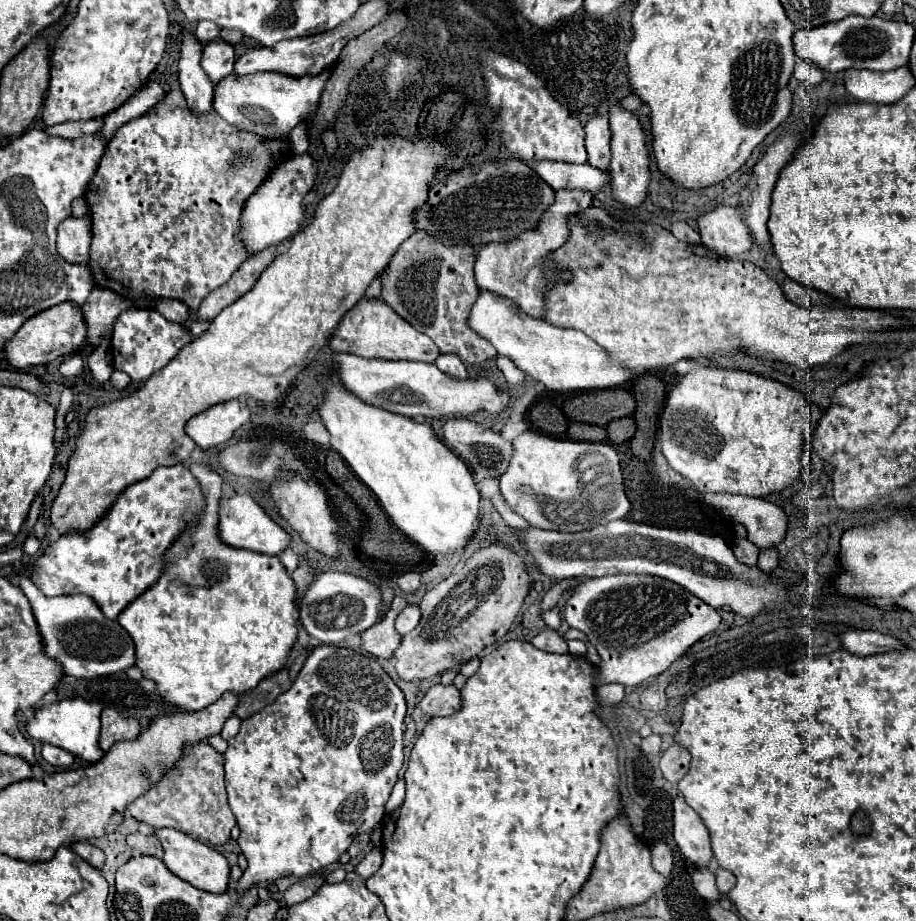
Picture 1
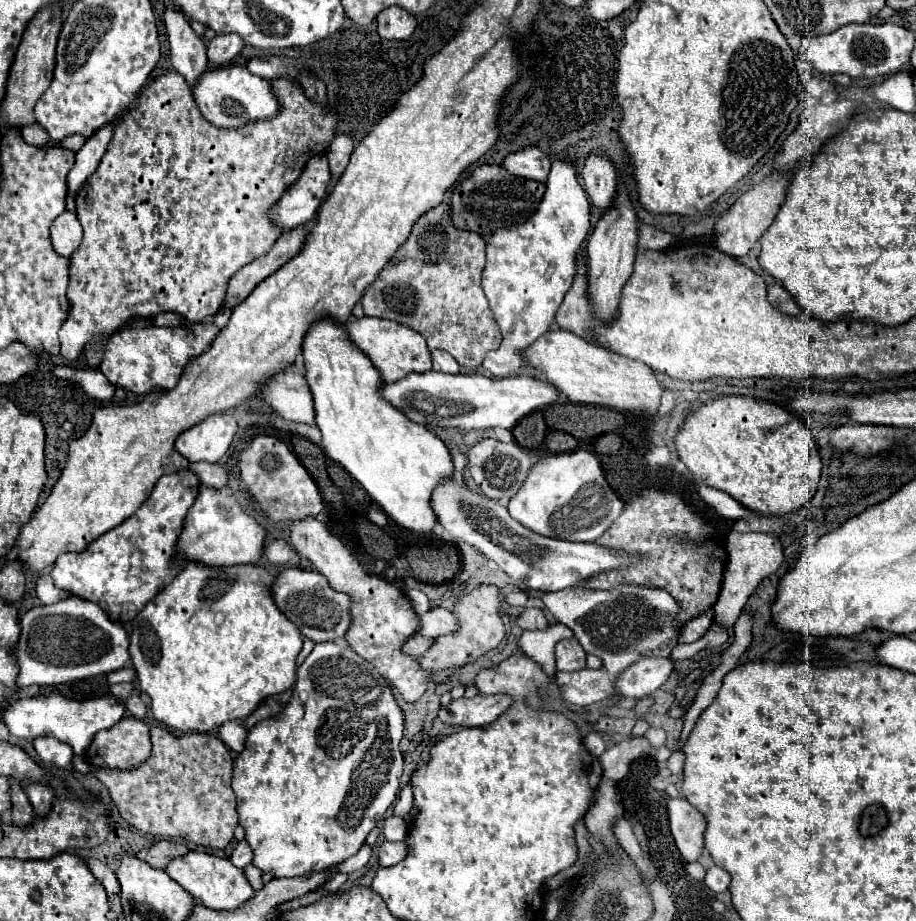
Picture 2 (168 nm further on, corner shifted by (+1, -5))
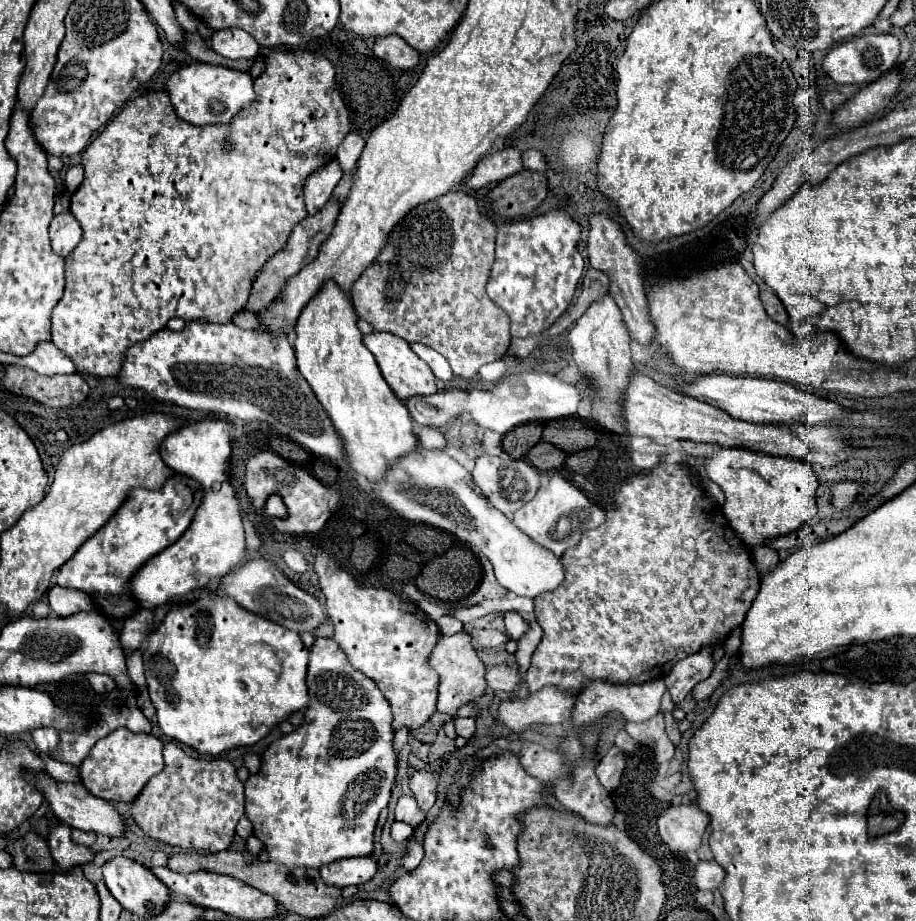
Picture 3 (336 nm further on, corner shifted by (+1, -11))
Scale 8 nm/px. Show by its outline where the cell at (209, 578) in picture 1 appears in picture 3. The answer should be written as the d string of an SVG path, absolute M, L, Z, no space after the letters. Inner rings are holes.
M210 594L188 606L174 606L160 628L146 638L142 652L148 692L156 706L160 730L164 736L204 756L218 756L230 748L252 746L268 736L270 730L292 712L308 708L308 648L300 640L300 634L246 612L230 598L216 598Z

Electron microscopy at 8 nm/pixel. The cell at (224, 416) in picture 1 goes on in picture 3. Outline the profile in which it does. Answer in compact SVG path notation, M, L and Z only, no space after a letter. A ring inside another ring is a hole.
M200 420L200 422L190 422L182 426L180 430L170 432L162 446L160 446L160 456L166 462L170 470L182 476L190 476L192 480L198 480L204 488L210 488L214 482L224 482L224 466L226 460L230 458L230 426L226 420Z

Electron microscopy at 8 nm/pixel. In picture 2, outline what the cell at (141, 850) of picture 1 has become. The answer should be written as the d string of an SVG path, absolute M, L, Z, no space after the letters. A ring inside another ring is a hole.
M158 840L148 848L146 862L154 868L166 868L166 864L170 860L174 860L176 856L182 856L186 852L188 852L188 848L184 844L178 844L178 842L172 842L172 840Z

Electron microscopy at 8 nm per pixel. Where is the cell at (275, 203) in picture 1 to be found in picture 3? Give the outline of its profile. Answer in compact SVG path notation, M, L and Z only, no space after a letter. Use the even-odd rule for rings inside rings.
M332 160L330 164L318 168L316 172L312 172L312 176L308 176L304 184L304 202L308 214L316 214L328 202L340 178L342 178L342 168L338 160Z

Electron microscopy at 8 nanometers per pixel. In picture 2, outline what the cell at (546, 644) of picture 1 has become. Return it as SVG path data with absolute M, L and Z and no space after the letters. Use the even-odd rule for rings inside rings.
M528 608L528 610L524 610L524 612L520 614L520 618L518 618L518 624L520 624L520 628L524 628L524 630L530 630L530 628L544 630L544 628L548 628L548 620L546 620L544 612L538 610L538 608Z

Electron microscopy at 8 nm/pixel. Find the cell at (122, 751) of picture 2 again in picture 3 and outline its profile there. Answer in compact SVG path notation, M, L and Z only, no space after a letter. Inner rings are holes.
M120 728L94 744L88 758L80 766L82 784L98 798L132 804L132 800L136 800L136 796L142 792L144 784L152 776L162 772L164 768L162 748L164 742L154 738L152 734L134 734Z

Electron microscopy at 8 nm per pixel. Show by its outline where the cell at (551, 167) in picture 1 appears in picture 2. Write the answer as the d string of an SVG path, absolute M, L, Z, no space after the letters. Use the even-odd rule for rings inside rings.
M528 146L528 148L522 148L522 150L506 156L502 164L514 176L532 178L536 182L546 182L548 174L550 174L552 158L550 158L550 154L542 152L538 146Z

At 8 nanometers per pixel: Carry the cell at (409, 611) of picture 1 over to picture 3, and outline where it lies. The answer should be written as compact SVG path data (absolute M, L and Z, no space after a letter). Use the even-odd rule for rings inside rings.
M468 630L472 642L482 648L494 648L494 646L500 646L508 640L512 640L512 636L508 632L500 632L500 630Z

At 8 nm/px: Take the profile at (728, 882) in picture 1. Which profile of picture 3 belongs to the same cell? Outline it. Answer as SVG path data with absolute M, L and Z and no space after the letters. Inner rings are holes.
M700 860L694 872L694 880L700 890L714 890L722 884L724 870L714 860Z

